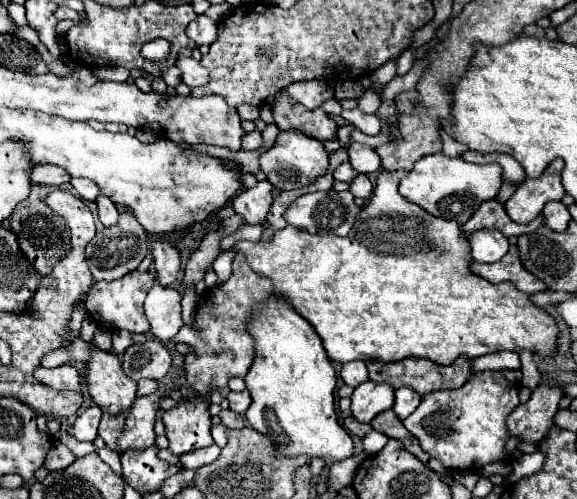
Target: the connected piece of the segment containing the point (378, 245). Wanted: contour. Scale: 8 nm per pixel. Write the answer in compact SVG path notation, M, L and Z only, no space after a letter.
M380 170L378 174L378 182L376 182L376 190L372 194L372 200L368 202L368 206L360 212L360 218L356 220L356 226L352 226L350 234L346 238L340 236L328 236L328 234L308 234L306 230L298 230L294 226L286 226L282 230L278 230L272 240L268 242L236 242L234 252L236 254L244 254L248 266L252 270L256 270L258 274L266 276L272 280L274 284L274 296L288 302L302 318L306 318L312 328L318 332L318 336L322 338L324 350L328 352L328 358L334 362L352 362L353 360L361 360L364 362L402 362L404 358L428 358L436 364L452 364L456 358L460 356L482 356L482 354L490 354L490 352L500 352L500 350L512 350L512 352L520 352L524 348L532 350L532 352L540 352L540 354L552 354L556 348L556 336L558 336L558 328L552 316L548 316L546 312L542 312L538 306L530 304L528 294L516 290L516 286L512 286L512 282L500 282L500 284L492 284L476 274L470 272L470 250L468 250L468 240L462 234L458 222L452 220L444 220L444 218L436 218L430 216L426 210L422 210L416 204L410 204L408 200L404 200L398 194L398 172L388 172L388 170Z

